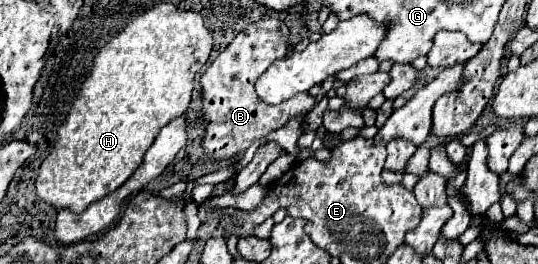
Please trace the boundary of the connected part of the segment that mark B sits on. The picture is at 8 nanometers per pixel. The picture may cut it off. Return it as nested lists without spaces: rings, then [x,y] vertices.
[[[264,17],[258,23],[248,25],[236,39],[210,63],[206,73],[202,75],[202,93],[204,107],[202,117],[206,125],[206,137],[202,139],[202,147],[214,159],[230,159],[240,157],[254,141],[266,137],[270,131],[284,127],[292,117],[298,117],[304,111],[314,107],[314,97],[308,93],[296,95],[280,105],[266,105],[258,99],[254,91],[256,79],[280,57],[286,55],[288,49],[288,27],[272,17]]]

